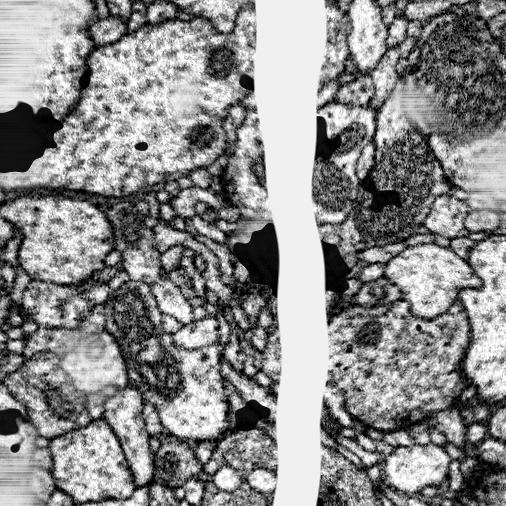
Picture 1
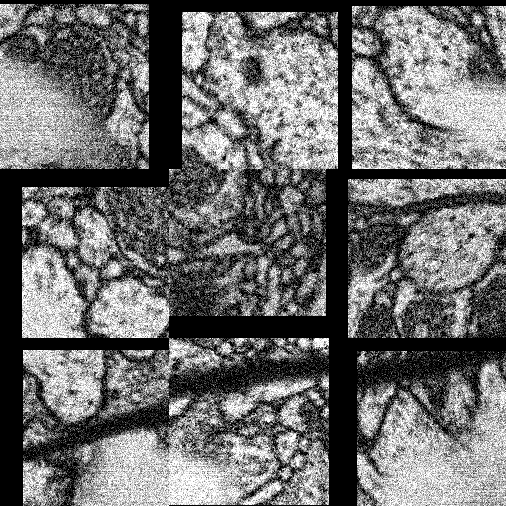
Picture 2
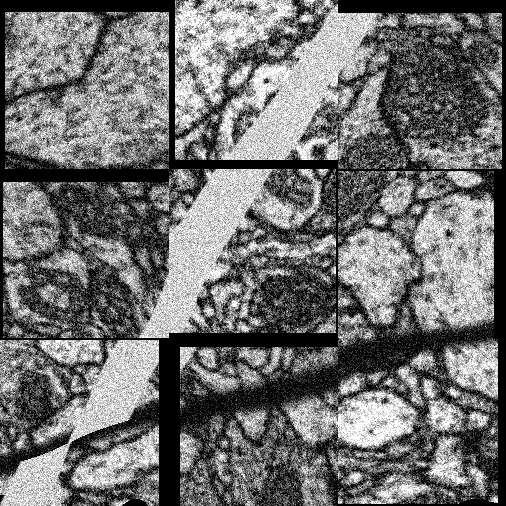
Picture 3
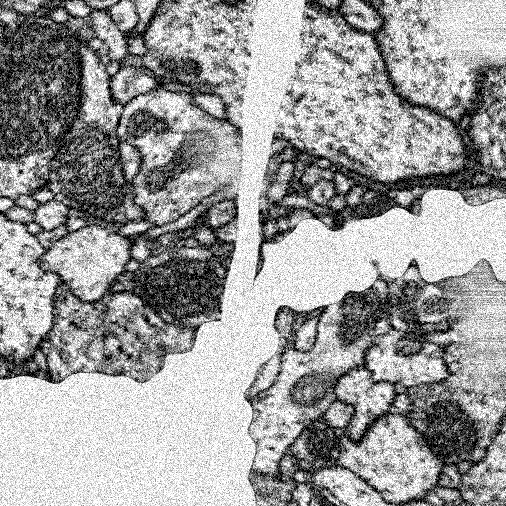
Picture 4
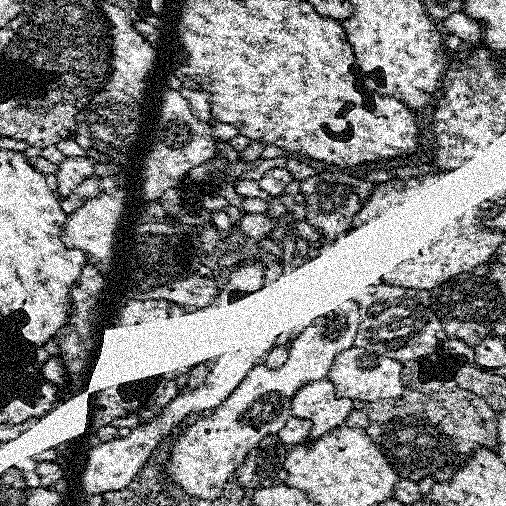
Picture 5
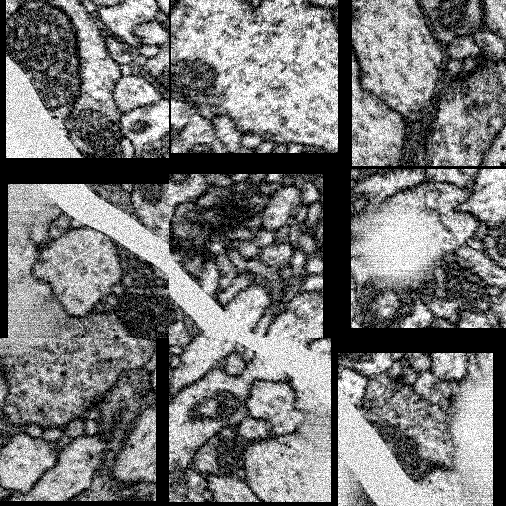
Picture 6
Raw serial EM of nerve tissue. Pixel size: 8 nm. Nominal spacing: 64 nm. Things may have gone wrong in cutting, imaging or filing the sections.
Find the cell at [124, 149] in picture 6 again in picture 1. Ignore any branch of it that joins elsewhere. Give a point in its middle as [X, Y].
[366, 157]

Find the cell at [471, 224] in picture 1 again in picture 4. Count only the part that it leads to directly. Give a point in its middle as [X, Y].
[20, 215]

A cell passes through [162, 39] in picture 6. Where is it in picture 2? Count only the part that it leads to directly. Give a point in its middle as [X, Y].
[143, 25]

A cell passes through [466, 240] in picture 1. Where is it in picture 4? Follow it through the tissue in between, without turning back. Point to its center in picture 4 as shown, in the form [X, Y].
[48, 238]

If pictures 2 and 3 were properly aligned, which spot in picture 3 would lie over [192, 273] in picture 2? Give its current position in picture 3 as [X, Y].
[298, 266]

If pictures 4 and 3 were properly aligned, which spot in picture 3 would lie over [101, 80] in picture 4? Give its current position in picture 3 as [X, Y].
[371, 92]

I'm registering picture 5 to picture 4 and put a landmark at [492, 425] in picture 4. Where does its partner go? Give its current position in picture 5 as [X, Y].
[460, 442]

